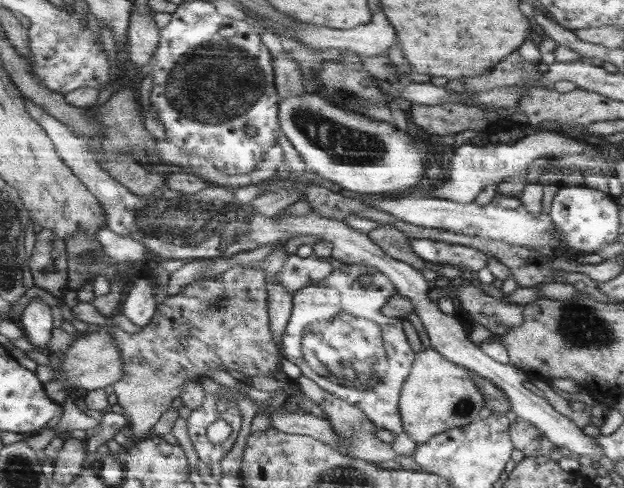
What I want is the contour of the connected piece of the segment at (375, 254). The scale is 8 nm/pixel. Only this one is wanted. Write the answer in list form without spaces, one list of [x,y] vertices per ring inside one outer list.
[[[30,98],[28,100],[28,112],[31,112],[31,117],[47,131],[56,150],[63,158],[64,164],[68,165],[68,168],[87,186],[87,190],[104,208],[106,227],[120,236],[132,236],[134,240],[142,242],[153,261],[182,258],[188,260],[225,259],[238,254],[238,252],[248,252],[248,250],[254,250],[258,246],[280,241],[280,239],[289,240],[299,235],[314,234],[318,238],[332,243],[331,256],[342,263],[362,264],[384,274],[394,284],[396,292],[406,296],[414,304],[416,316],[422,320],[428,337],[430,337],[430,348],[447,357],[454,364],[470,369],[470,371],[492,381],[494,386],[506,393],[517,418],[534,424],[546,441],[550,440],[556,446],[564,447],[574,454],[590,456],[593,461],[597,462],[604,455],[602,446],[592,436],[584,434],[583,429],[576,426],[570,418],[558,413],[546,398],[532,393],[522,385],[523,380],[529,378],[522,369],[518,369],[511,363],[502,364],[485,354],[479,345],[470,341],[468,332],[463,330],[456,317],[444,314],[438,309],[438,305],[428,297],[431,288],[421,271],[408,263],[388,256],[368,238],[367,233],[350,227],[344,221],[324,218],[324,216],[314,212],[301,216],[292,216],[291,214],[288,216],[280,214],[271,218],[260,216],[252,210],[252,206],[248,203],[238,203],[238,196],[234,201],[231,188],[211,184],[205,189],[205,192],[196,192],[196,194],[185,194],[166,189],[156,197],[154,194],[138,196],[107,174],[90,152],[87,139],[63,124],[58,118],[51,116],[39,105],[34,105]]]

